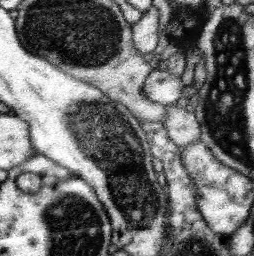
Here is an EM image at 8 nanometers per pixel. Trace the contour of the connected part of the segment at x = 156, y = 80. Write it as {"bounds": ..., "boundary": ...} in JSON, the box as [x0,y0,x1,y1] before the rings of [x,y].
{"bounds":[145,69,184,105],"boundary":[[[154,69],[145,81],[145,93],[152,102],[174,105],[183,100],[184,83],[177,75]]]}

